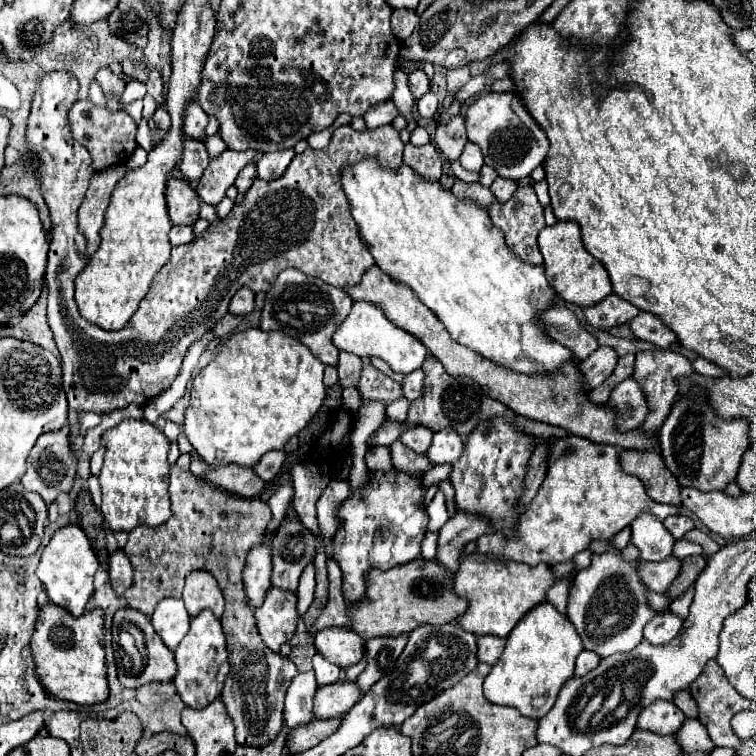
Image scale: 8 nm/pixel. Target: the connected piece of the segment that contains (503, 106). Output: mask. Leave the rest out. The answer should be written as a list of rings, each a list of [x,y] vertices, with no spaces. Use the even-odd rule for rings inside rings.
[[[511,91],[507,93],[487,93],[479,97],[473,105],[469,105],[465,113],[465,127],[469,141],[479,145],[483,159],[489,167],[493,167],[501,177],[523,179],[529,177],[531,171],[543,163],[547,155],[547,137],[539,129],[539,125],[531,119],[527,109],[521,105],[519,97]]]

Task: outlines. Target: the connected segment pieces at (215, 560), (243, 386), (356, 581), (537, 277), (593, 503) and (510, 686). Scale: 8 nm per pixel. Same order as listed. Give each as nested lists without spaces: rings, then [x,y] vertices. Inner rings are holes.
[[[177,465],[171,467],[169,493],[171,493],[171,509],[173,509],[171,519],[167,523],[159,525],[157,529],[139,525],[129,533],[129,541],[127,541],[123,551],[131,559],[135,577],[133,577],[133,585],[125,591],[125,599],[127,599],[129,607],[139,609],[147,617],[151,617],[153,611],[155,611],[155,605],[161,599],[181,597],[183,581],[191,571],[203,569],[203,571],[209,571],[217,579],[219,589],[223,591],[223,597],[225,597],[225,613],[221,617],[221,623],[223,623],[223,633],[225,633],[225,639],[227,639],[227,651],[229,651],[229,663],[231,663],[231,671],[229,671],[227,683],[223,685],[221,699],[227,707],[229,717],[235,723],[235,739],[237,739],[239,745],[245,745],[245,747],[269,745],[277,739],[277,735],[281,731],[285,691],[291,685],[291,679],[299,671],[293,665],[293,661],[283,659],[279,653],[273,653],[269,647],[263,645],[263,641],[257,633],[257,627],[255,627],[253,611],[247,607],[247,601],[245,601],[241,573],[243,573],[243,567],[245,567],[247,551],[251,547],[259,545],[261,535],[263,535],[267,523],[271,521],[271,509],[269,509],[267,503],[263,503],[257,497],[247,499],[247,497],[231,495],[231,493],[227,493],[219,487],[211,487],[209,483],[203,483],[201,479],[195,479],[195,475],[191,471],[183,471]]]
[[[245,329],[233,333],[215,355],[215,359],[197,371],[191,381],[189,407],[185,411],[185,435],[203,461],[211,467],[229,463],[255,467],[267,451],[281,451],[287,441],[297,435],[319,413],[325,399],[323,385],[325,365],[311,353],[309,347],[283,333],[265,333],[261,329]]]
[[[399,469],[385,471],[379,485],[363,497],[359,491],[351,491],[343,501],[343,507],[339,507],[339,531],[333,535],[331,559],[337,561],[343,571],[343,597],[349,605],[365,597],[367,573],[371,569],[391,569],[419,557],[429,523],[423,501],[423,475],[407,475]]]
[[[375,157],[343,167],[341,183],[361,239],[375,263],[387,275],[411,287],[415,295],[439,317],[455,341],[479,351],[497,365],[527,375],[553,373],[565,361],[573,361],[577,365],[571,351],[551,341],[537,323],[539,313],[551,307],[555,299],[555,291],[547,281],[543,267],[523,263],[523,259],[515,259],[515,255],[511,255],[503,233],[491,223],[485,207],[479,207],[473,199],[453,199],[451,189],[443,189],[439,181],[427,181],[405,163],[399,169],[385,169],[375,161]]]
[[[567,435],[553,445],[547,477],[525,515],[519,517],[517,539],[509,541],[497,533],[481,535],[477,539],[477,551],[511,557],[531,567],[537,563],[557,565],[573,559],[595,539],[613,539],[613,535],[627,527],[643,509],[649,509],[659,521],[679,513],[675,505],[659,505],[647,497],[643,483],[619,467],[617,447]]]
[[[541,603],[529,611],[507,637],[503,655],[485,677],[483,693],[491,703],[511,705],[525,717],[541,719],[553,707],[563,683],[571,679],[575,659],[581,651],[583,643],[573,623],[563,617],[551,603]]]

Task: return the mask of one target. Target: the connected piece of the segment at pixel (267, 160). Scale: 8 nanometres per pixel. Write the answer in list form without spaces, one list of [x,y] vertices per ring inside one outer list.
[[[287,149],[287,151],[277,151],[277,153],[271,153],[271,155],[261,155],[259,161],[257,161],[257,171],[259,171],[259,177],[261,179],[279,179],[285,169],[289,167],[291,159],[295,157],[295,151],[293,149]]]

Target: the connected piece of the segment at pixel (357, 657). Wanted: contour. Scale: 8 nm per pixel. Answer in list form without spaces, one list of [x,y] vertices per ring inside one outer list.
[[[347,627],[321,629],[315,635],[315,647],[321,655],[327,657],[327,661],[339,665],[341,669],[359,663],[365,651],[363,639],[359,639],[359,635]]]

